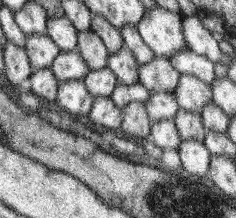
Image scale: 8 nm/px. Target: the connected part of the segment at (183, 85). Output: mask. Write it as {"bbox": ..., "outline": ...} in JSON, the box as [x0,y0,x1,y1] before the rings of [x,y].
{"bbox":[173,74,213,113],"outline":[[[184,74],[179,77],[173,91],[180,108],[200,113],[209,101],[213,101],[212,88],[196,76]]]}

